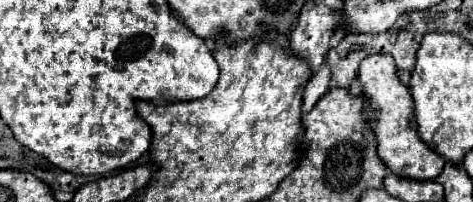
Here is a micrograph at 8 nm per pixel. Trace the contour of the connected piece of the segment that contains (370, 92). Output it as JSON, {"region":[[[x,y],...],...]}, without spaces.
{"region":[[[374,53],[366,57],[360,63],[358,77],[362,81],[362,93],[370,101],[370,107],[366,109],[364,117],[370,119],[370,125],[376,133],[378,153],[384,165],[390,171],[400,173],[410,179],[418,179],[418,181],[436,179],[442,173],[446,161],[444,157],[434,153],[430,145],[426,147],[426,143],[420,141],[416,133],[418,125],[416,125],[416,115],[414,115],[414,101],[412,101],[410,89],[398,79],[398,67],[394,63],[394,57],[388,53]]]}

